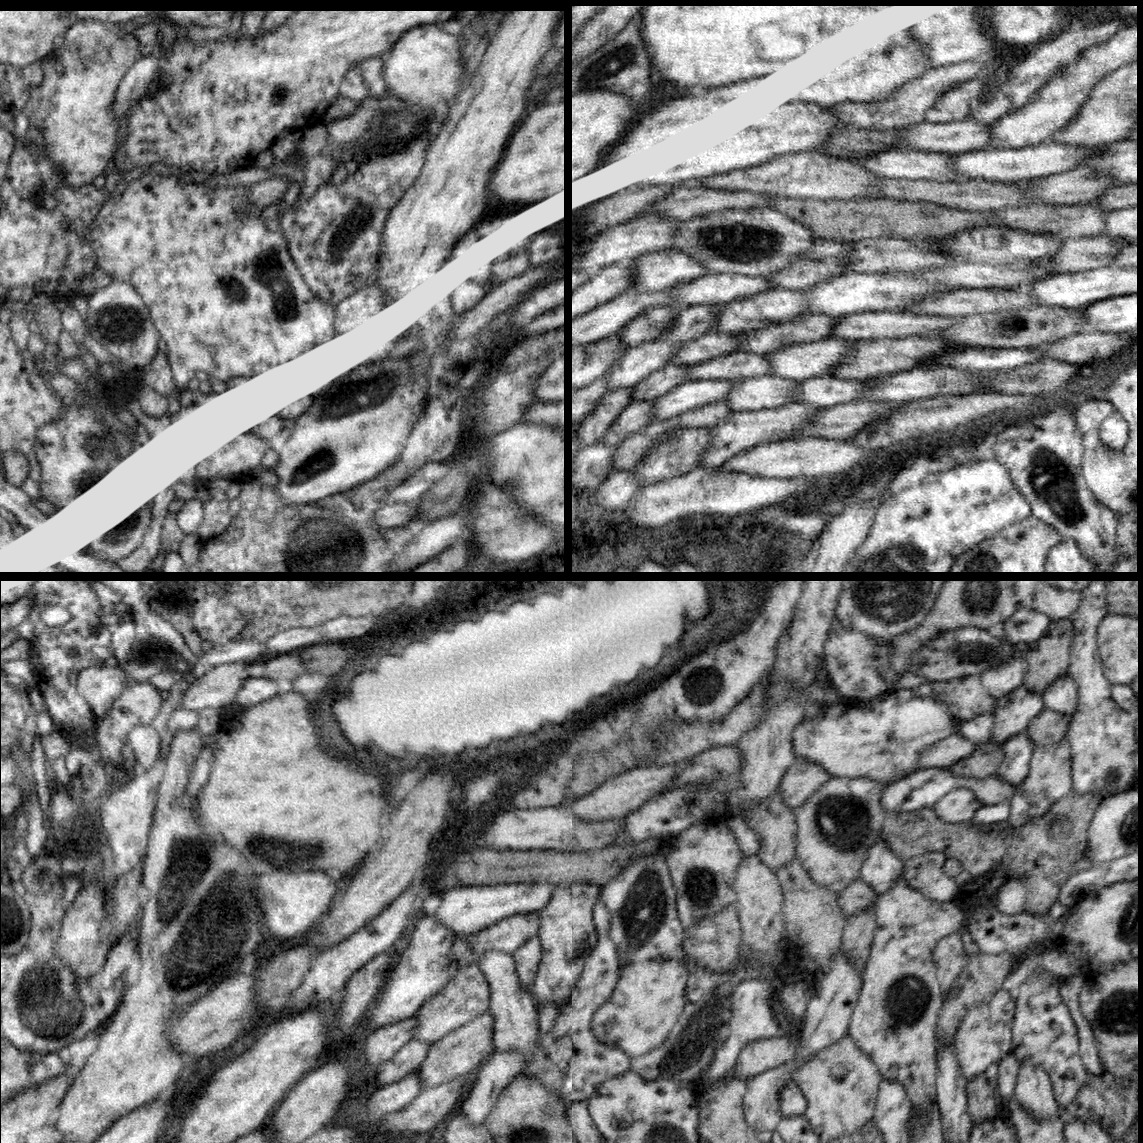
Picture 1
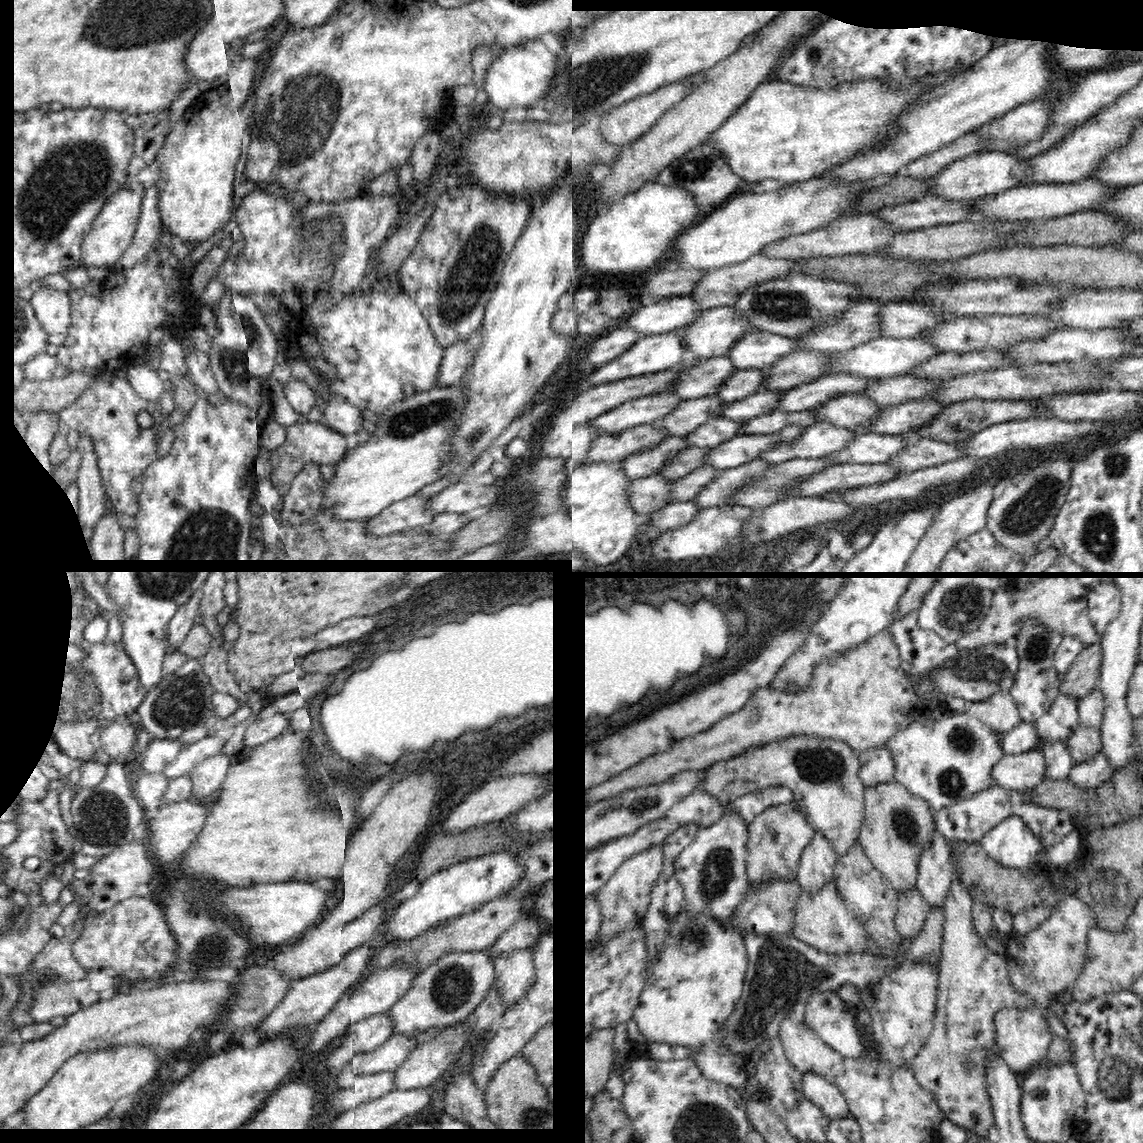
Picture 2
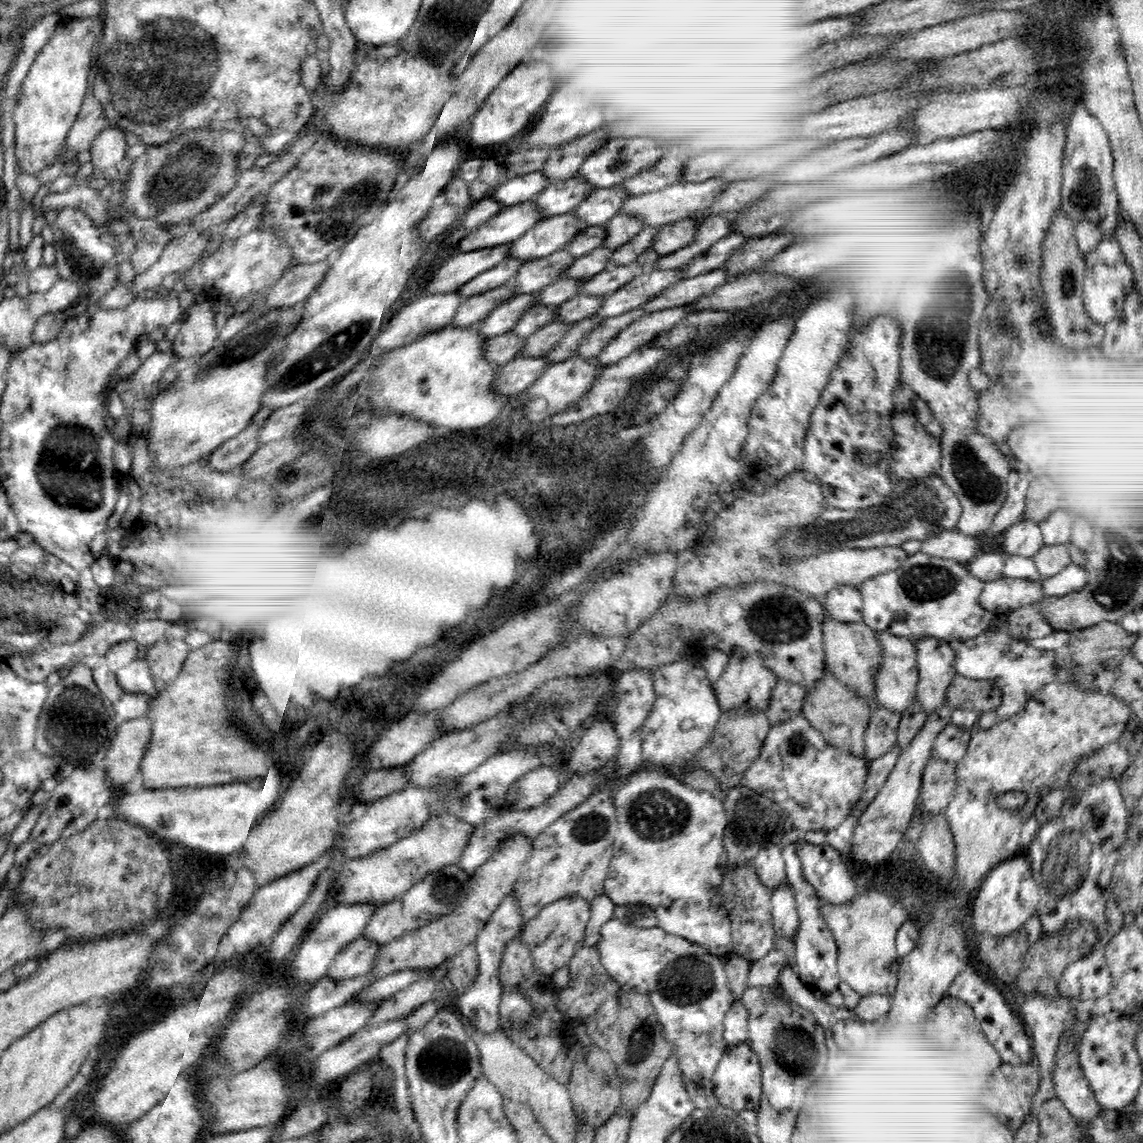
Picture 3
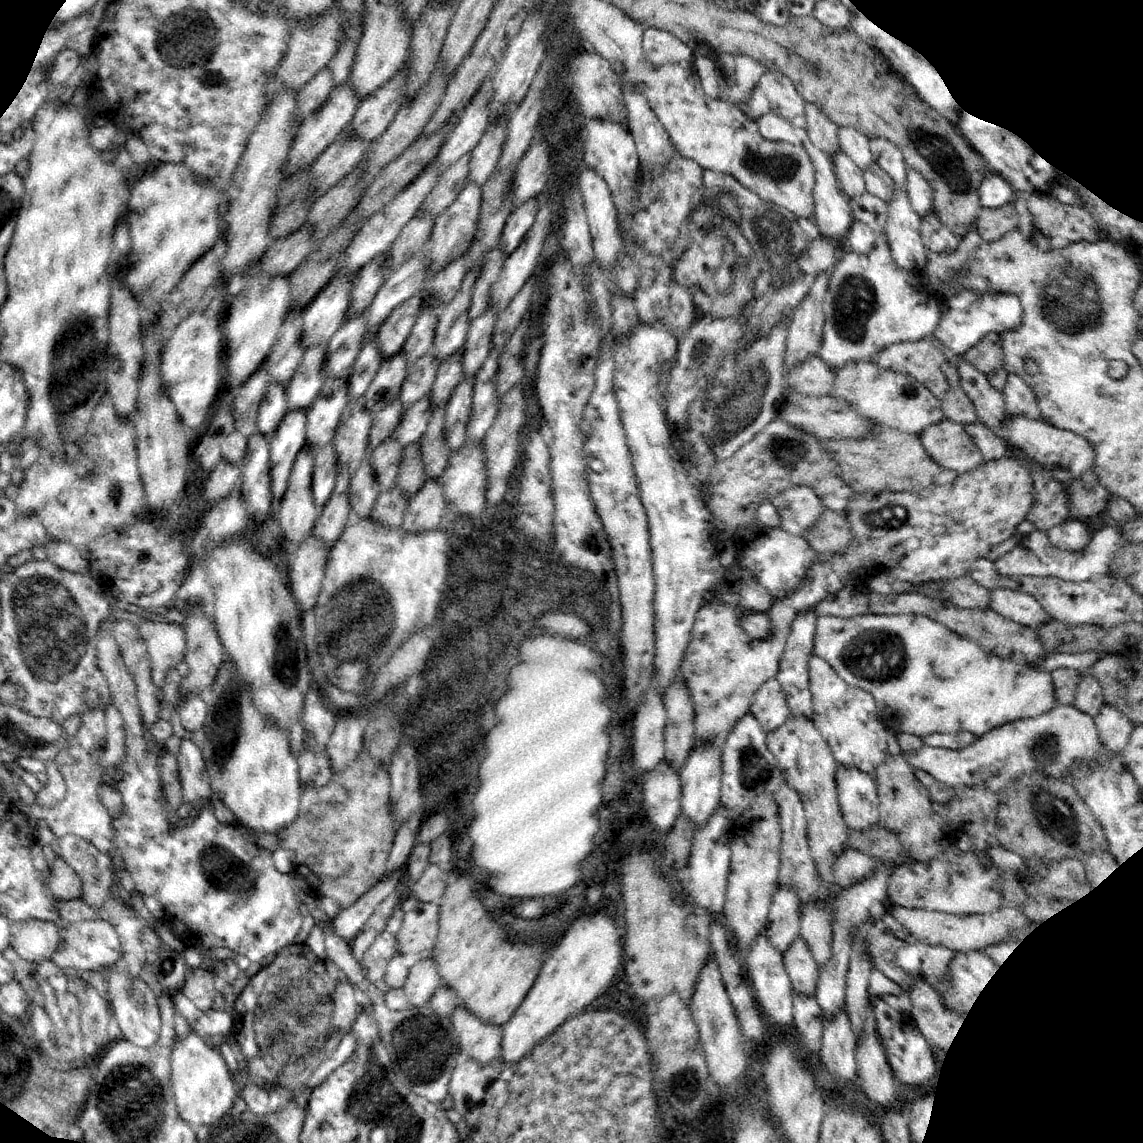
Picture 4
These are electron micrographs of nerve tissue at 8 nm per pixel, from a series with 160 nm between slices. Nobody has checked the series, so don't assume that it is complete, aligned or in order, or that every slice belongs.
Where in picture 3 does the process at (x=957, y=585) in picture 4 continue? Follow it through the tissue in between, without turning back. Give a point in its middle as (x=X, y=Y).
(x=772, y=870)

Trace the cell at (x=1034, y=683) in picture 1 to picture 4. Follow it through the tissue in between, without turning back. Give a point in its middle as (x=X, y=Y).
(x=822, y=130)

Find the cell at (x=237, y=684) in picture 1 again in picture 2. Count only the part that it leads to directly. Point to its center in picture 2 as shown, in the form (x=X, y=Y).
(x=207, y=748)

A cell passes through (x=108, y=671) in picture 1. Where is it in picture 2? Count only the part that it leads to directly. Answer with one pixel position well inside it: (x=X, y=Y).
(x=118, y=740)

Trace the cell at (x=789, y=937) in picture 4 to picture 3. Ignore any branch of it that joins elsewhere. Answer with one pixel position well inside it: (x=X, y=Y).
(x=437, y=895)

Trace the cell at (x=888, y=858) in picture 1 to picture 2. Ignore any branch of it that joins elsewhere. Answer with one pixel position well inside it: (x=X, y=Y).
(x=935, y=872)

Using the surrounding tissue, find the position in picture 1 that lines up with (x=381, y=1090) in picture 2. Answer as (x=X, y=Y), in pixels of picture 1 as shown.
(x=378, y=1111)

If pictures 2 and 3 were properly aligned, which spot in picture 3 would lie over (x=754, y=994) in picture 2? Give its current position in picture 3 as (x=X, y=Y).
(x=731, y=853)

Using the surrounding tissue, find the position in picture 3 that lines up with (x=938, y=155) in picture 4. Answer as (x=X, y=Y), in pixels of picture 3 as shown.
(x=1115, y=569)

